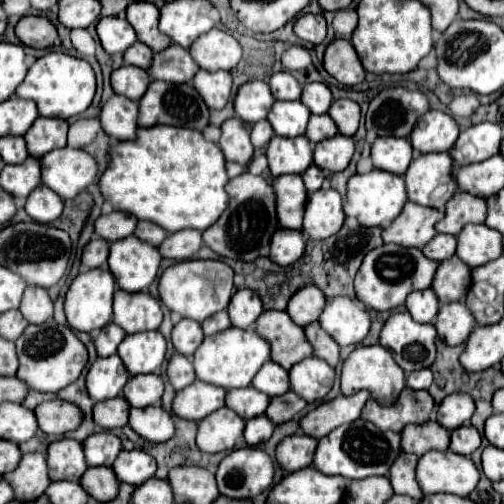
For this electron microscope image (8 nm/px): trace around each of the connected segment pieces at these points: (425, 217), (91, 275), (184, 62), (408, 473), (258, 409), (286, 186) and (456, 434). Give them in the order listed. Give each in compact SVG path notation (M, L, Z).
M407 202L405 210L391 222L389 228L383 230L383 242L393 242L405 248L423 248L437 234L435 224L443 216L445 214L441 210Z
M109 270L81 272L69 286L65 296L65 316L73 330L91 332L99 330L113 318L113 292L115 278Z
M173 44L163 52L157 52L153 56L151 74L153 78L161 78L165 82L191 82L197 74L199 64L191 58L189 50Z
M403 452L401 458L397 458L397 462L393 464L393 470L389 472L389 480L391 480L395 494L405 494L405 496L411 496L413 500L419 502L423 498L423 492L417 484L417 478L415 478L417 462L419 462L419 456Z
M253 386L233 388L233 390L229 390L227 394L229 394L229 398L225 398L227 406L229 406L231 410L235 410L235 412L237 412L241 418L245 418L245 420L255 418L255 416L261 416L261 414L267 410L269 402L271 402L271 398L269 398L267 394L259 392L259 390L253 388Z
M279 176L273 180L273 188L277 190L277 216L283 228L301 230L303 214L307 202L307 190L301 176Z
M463 424L461 428L451 432L451 444L449 450L463 454L463 456L471 456L481 444L481 436L479 432L471 426L471 424Z

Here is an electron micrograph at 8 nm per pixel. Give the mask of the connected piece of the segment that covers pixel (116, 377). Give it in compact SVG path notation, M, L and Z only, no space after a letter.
M117 354L109 358L97 358L87 372L89 396L95 402L121 396L129 378L131 374L125 370L125 364Z

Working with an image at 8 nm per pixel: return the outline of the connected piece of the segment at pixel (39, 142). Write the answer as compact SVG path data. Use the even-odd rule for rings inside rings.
M39 116L25 134L27 150L31 156L41 158L49 150L67 146L67 122L61 118Z

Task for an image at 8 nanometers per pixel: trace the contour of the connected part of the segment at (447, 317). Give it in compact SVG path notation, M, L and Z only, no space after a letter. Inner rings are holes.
M463 300L441 306L435 322L439 338L449 346L467 342L469 334L473 332L473 326L475 326L475 318Z

